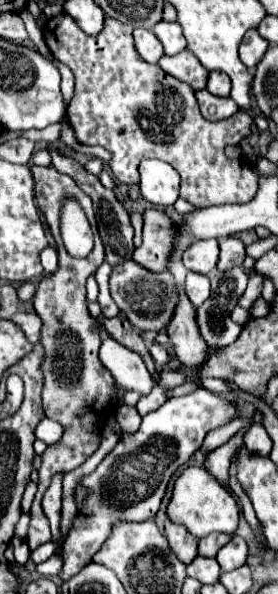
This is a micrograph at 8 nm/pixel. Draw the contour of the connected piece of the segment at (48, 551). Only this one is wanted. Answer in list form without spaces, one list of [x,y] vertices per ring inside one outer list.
[[[49,541],[49,543],[41,545],[41,547],[37,547],[37,549],[31,553],[31,559],[33,559],[35,563],[43,563],[43,561],[47,561],[53,553],[55,553],[55,543]]]

